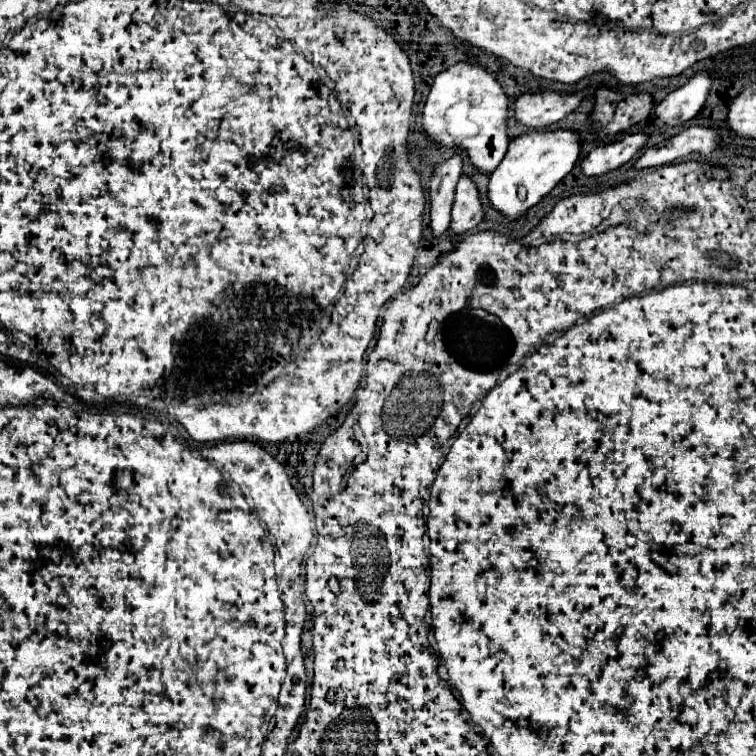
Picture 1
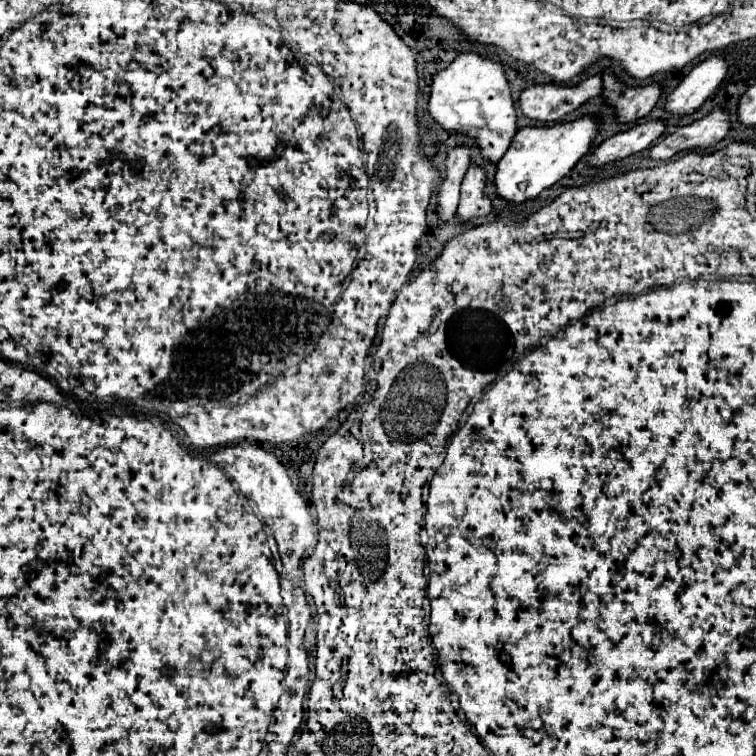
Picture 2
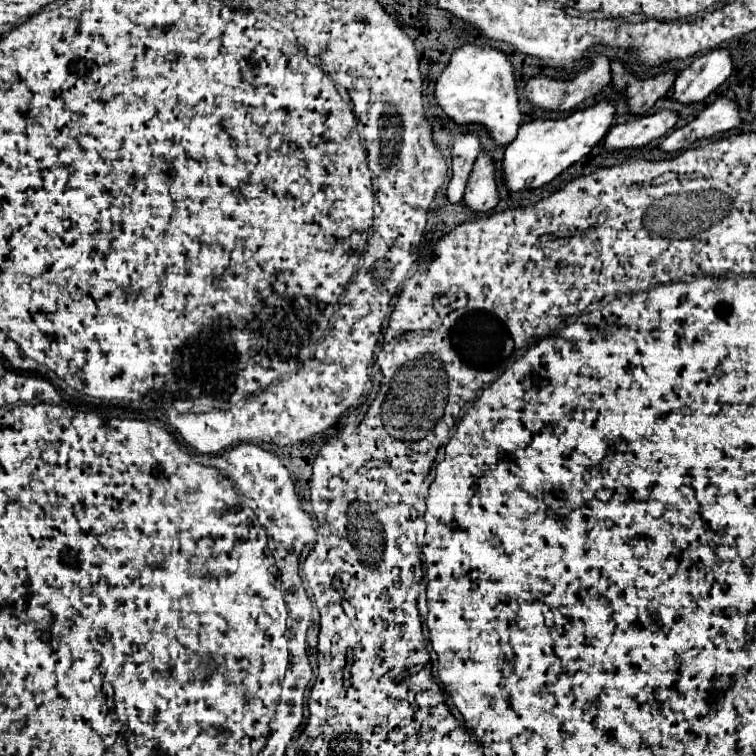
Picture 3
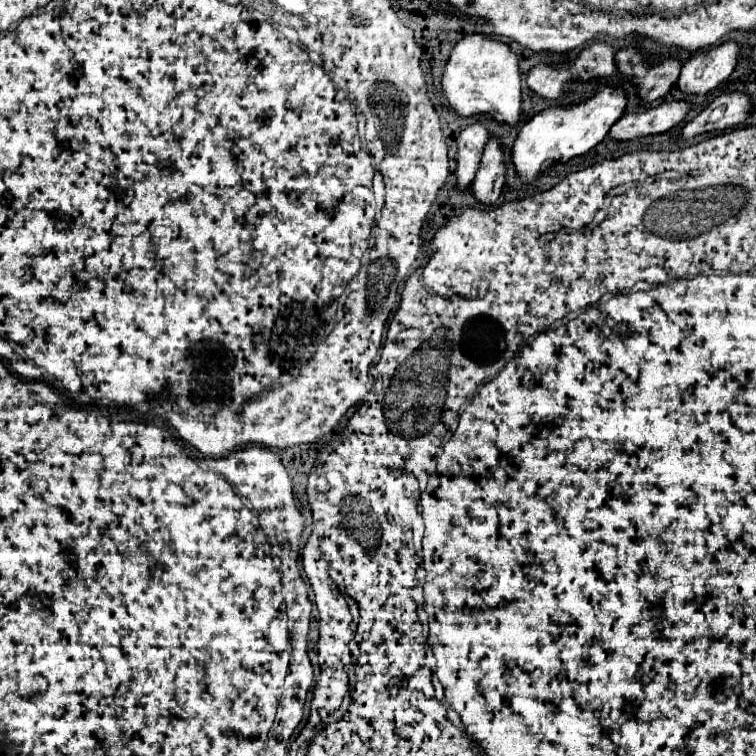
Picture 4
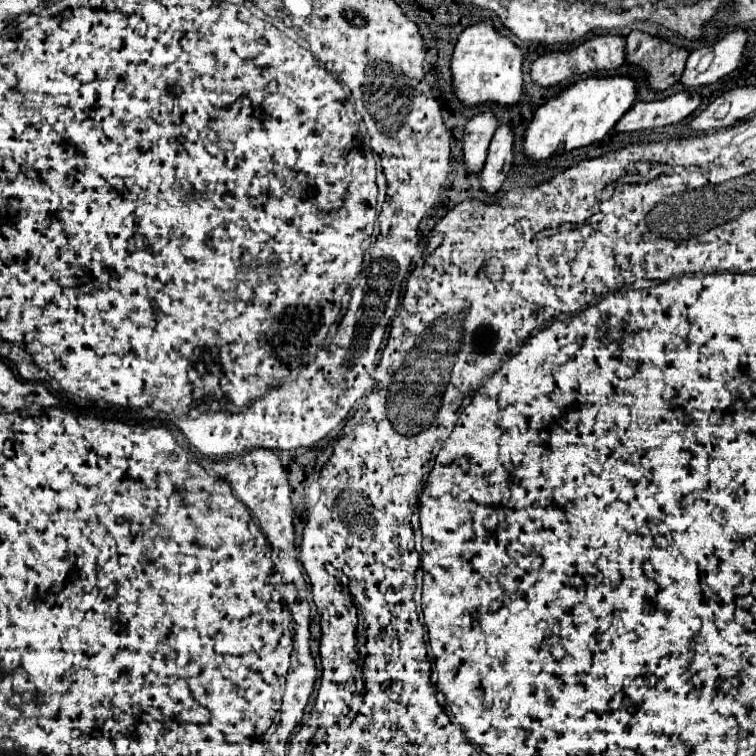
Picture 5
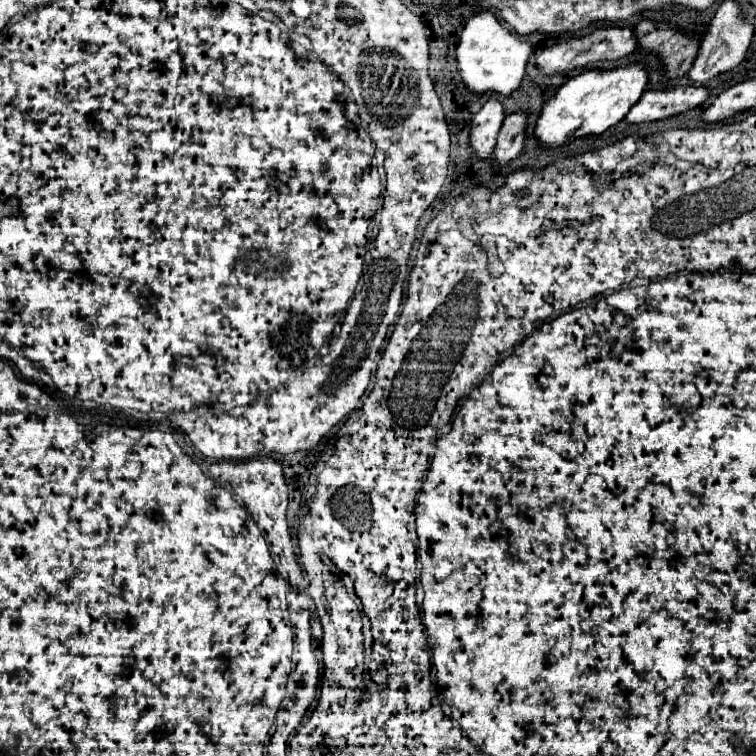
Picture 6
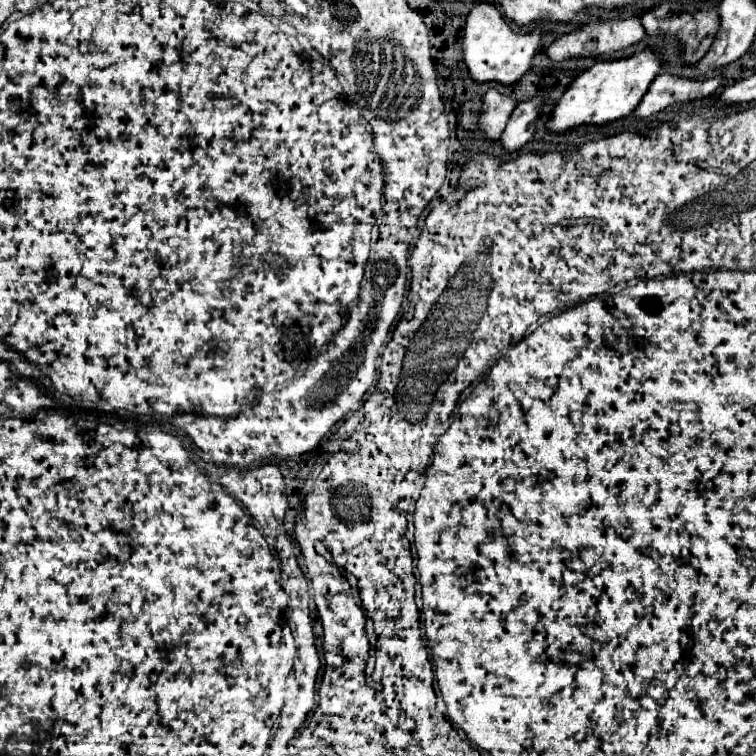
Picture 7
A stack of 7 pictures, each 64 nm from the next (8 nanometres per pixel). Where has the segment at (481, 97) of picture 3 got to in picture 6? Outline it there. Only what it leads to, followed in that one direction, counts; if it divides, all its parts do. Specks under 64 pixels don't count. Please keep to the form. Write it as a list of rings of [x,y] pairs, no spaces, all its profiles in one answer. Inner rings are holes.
[[[482,10],[468,18],[468,24],[464,26],[464,32],[460,36],[460,46],[456,50],[458,70],[470,92],[496,92],[502,96],[508,96],[520,86],[530,54],[532,44],[516,38],[510,30],[506,30],[490,10]]]

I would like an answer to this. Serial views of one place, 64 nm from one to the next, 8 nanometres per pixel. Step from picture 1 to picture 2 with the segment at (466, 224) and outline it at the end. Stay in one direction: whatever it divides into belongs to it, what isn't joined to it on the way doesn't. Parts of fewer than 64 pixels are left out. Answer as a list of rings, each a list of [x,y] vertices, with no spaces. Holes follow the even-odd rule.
[[[474,164],[466,172],[462,182],[460,204],[456,210],[460,220],[472,220],[476,216],[486,216],[488,212],[492,212],[492,200],[484,190],[486,190],[486,170]]]

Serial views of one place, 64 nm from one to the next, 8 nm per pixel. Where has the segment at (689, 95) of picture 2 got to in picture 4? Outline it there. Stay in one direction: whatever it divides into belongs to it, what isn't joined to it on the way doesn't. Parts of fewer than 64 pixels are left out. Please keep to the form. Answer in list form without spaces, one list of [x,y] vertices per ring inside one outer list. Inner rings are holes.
[[[728,40],[724,44],[712,46],[706,52],[694,54],[682,66],[676,86],[686,94],[710,92],[734,72],[738,64],[738,52],[740,52],[740,44],[736,40]]]

